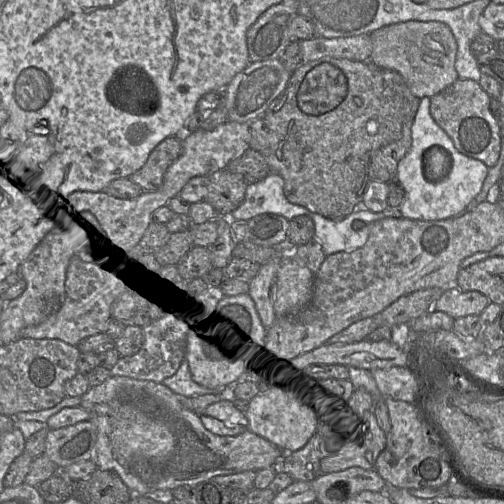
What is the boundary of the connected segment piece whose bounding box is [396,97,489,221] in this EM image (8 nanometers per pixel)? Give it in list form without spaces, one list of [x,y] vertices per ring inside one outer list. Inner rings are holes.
[[[424,97],[424,98],[420,99],[419,107],[418,107],[414,122],[411,127],[411,138],[412,138],[412,142],[411,142],[410,150],[398,163],[397,172],[396,172],[396,179],[402,184],[402,186],[404,188],[404,200],[399,207],[401,217],[405,218],[405,219],[410,219],[410,220],[435,221],[435,220],[444,220],[444,219],[456,217],[456,216],[459,216],[460,214],[462,214],[463,212],[465,212],[468,209],[469,204],[473,201],[473,199],[481,191],[483,182],[487,176],[489,168],[483,162],[481,162],[477,159],[474,159],[474,158],[470,158],[470,157],[460,153],[455,148],[452,139],[432,119],[432,117],[430,115],[430,98],[428,98],[428,97]],[[439,157],[445,158],[445,170],[444,170],[444,177],[438,180],[438,178],[436,178],[436,177],[429,177],[428,171],[432,170],[432,163],[430,160],[436,160]]]

